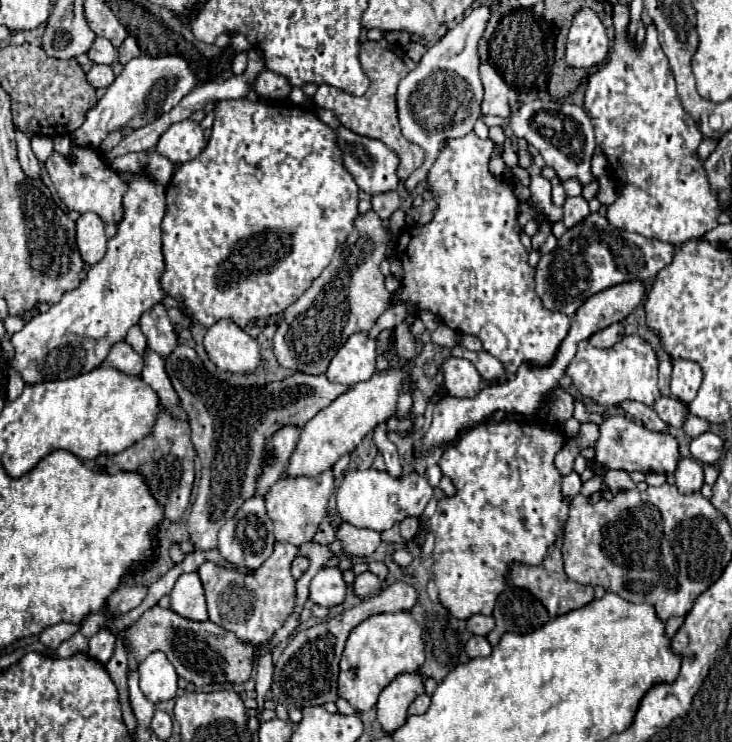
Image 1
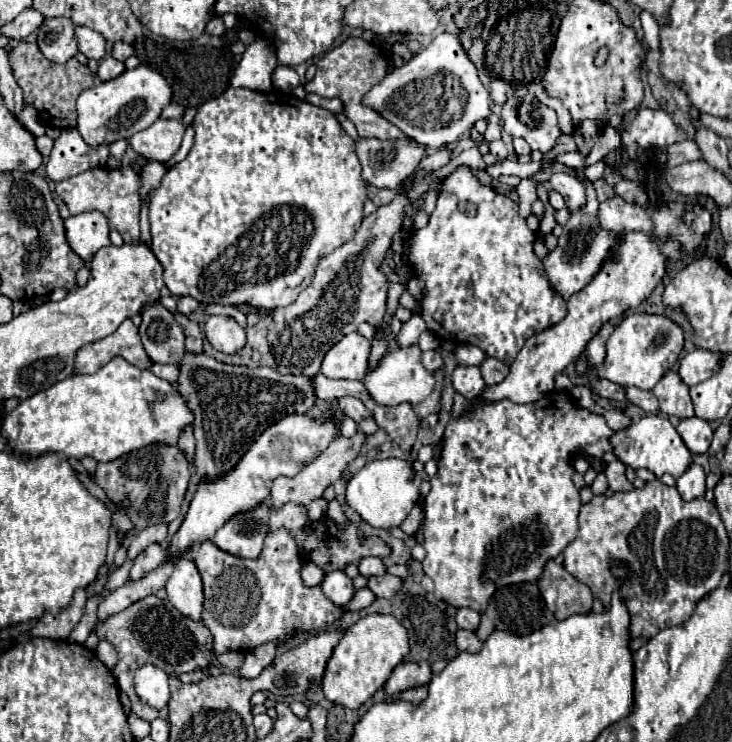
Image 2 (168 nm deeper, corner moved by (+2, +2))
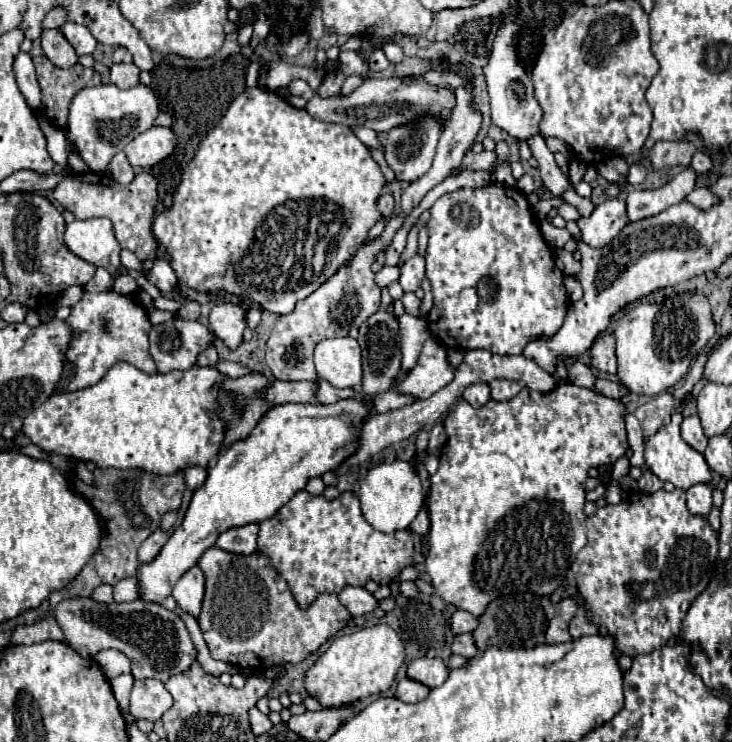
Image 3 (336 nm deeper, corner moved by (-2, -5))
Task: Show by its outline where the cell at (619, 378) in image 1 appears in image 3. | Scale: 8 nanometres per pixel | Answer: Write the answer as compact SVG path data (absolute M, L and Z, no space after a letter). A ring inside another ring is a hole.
M689 290L683 294L675 294L665 298L661 304L641 302L635 308L627 310L615 326L615 338L617 338L617 378L621 384L625 384L629 390L637 392L639 396L657 396L665 392L667 388L675 386L691 366L691 360L697 358L701 350L709 344L709 340L715 336L715 320L711 314L711 304L707 296L699 290Z

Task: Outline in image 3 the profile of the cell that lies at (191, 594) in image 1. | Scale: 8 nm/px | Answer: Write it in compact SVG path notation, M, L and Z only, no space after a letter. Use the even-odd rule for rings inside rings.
M199 566L189 568L179 582L173 588L173 598L177 600L179 608L189 612L191 616L199 616L201 610L201 600L203 600L203 592L205 592L205 578Z

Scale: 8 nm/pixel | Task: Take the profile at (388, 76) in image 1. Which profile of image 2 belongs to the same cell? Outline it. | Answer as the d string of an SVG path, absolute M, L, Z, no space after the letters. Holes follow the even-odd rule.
M349 37L341 45L337 45L335 49L331 49L323 57L319 57L315 61L315 67L317 67L317 73L315 73L313 81L305 83L305 91L317 93L325 99L333 99L333 97L341 99L343 115L355 123L357 133L361 137L367 137L367 139L377 137L377 139L393 139L393 141L407 139L401 129L391 125L381 113L375 113L375 109L371 109L363 103L363 97L369 93L369 89L373 89L379 81L383 81L383 77L387 77L387 73L395 71L391 61L381 53L381 49L377 45L367 43L361 37Z

